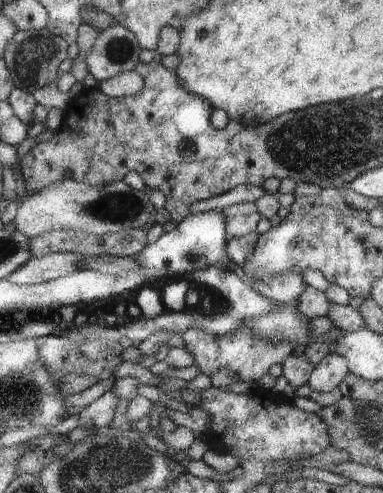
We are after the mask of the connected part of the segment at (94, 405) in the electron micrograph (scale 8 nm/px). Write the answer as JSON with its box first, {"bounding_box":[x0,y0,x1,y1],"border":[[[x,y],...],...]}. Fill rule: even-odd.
{"bounding_box":[78,390,120,429],"border":[[[108,390],[97,400],[84,407],[78,418],[78,426],[80,428],[94,429],[103,426],[111,426],[114,414],[116,414],[116,406],[120,402],[120,397],[114,394],[114,390]]]}

